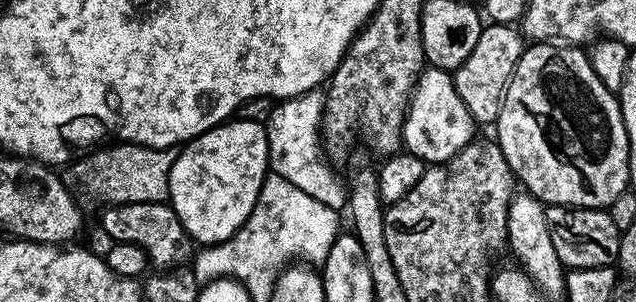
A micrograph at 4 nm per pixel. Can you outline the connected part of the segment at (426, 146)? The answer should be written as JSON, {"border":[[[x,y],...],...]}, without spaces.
{"border":[[[427,65],[418,75],[418,84],[414,87],[414,95],[410,97],[410,109],[406,111],[402,125],[405,149],[422,158],[426,164],[447,162],[449,158],[456,157],[469,142],[475,141],[474,129],[475,120],[464,106],[464,100],[460,100],[460,92],[456,92],[453,73]]]}

